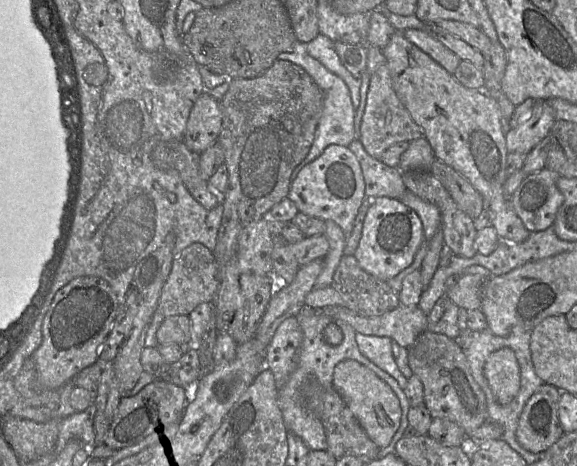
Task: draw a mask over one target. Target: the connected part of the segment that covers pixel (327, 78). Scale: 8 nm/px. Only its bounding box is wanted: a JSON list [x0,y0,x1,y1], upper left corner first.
[278,41,355,182]

